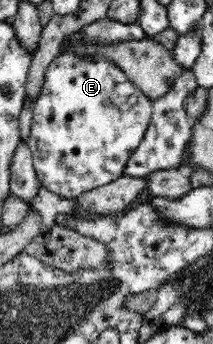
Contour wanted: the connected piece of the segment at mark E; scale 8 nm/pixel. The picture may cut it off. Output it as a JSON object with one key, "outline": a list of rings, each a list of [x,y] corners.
{"outline":[[[70,52],[58,54],[46,68],[42,89],[40,95],[33,103],[33,116],[30,137],[27,139],[28,147],[32,152],[33,166],[37,173],[39,183],[46,189],[63,198],[76,199],[79,195],[90,191],[91,189],[112,183],[123,176],[124,166],[131,156],[131,153],[139,146],[143,140],[147,127],[151,122],[153,112],[153,101],[147,98],[124,74],[122,69],[118,68],[114,62],[102,57],[80,56]]]}

